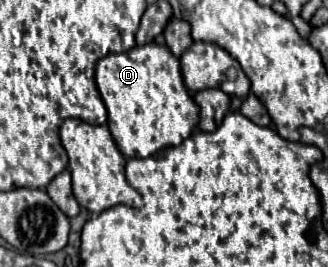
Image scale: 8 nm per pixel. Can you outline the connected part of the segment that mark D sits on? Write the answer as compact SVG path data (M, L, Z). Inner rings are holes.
M145 44L145 46L135 46L123 54L109 54L97 62L95 80L109 114L107 126L111 130L111 136L119 152L127 158L147 158L159 150L179 146L183 140L191 136L193 128L197 126L199 108L195 106L191 94L183 84L179 60L165 46Z

